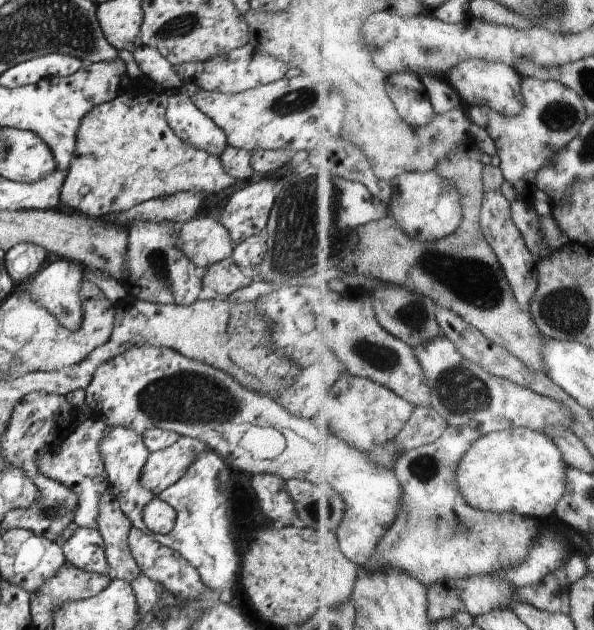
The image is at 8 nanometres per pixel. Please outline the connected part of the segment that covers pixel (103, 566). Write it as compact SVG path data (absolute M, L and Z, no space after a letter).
M74 522L68 527L73 529L72 535L61 545L65 561L81 570L111 575L105 541L98 529L76 526Z

